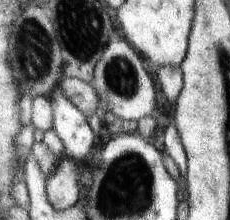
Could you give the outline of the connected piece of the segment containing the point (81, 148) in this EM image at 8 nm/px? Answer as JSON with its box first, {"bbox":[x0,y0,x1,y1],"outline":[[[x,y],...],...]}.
{"bbox":[48,86,95,162],"outline":[[[57,86],[48,99],[52,108],[52,128],[63,142],[64,156],[76,162],[81,161],[95,142],[93,130],[89,128],[82,110],[63,94],[61,86]]]}

